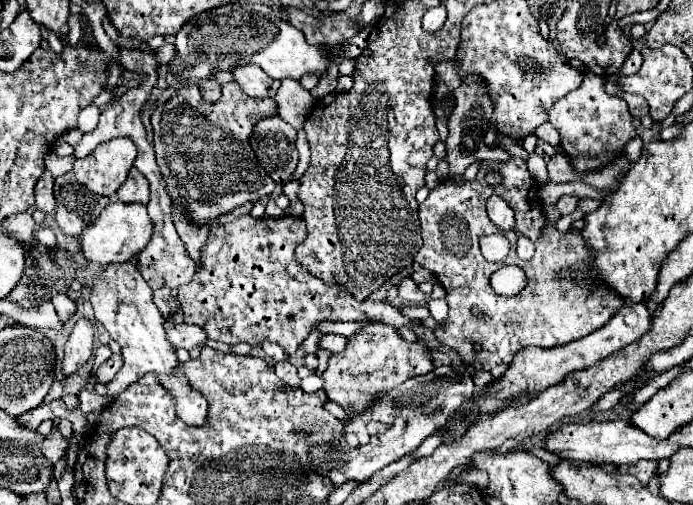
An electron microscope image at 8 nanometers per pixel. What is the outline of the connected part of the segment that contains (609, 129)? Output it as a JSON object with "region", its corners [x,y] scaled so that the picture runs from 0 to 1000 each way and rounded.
{"region":[[[848,139],[840,170],[817,186],[791,218],[791,238],[808,261],[811,293],[834,341],[857,341],[877,329],[898,305],[900,285],[918,269],[903,202],[892,190],[877,190],[872,182],[872,154]]]}

